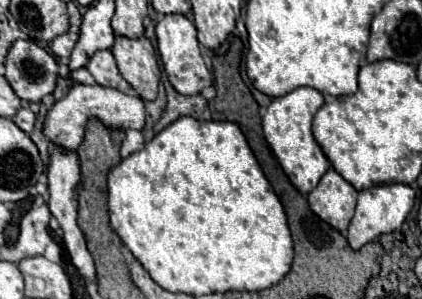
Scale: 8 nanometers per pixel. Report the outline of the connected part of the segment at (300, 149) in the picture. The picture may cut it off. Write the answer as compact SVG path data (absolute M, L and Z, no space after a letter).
M299 87L283 97L277 97L267 107L267 113L263 115L263 133L267 143L271 145L275 157L279 159L285 175L289 181L299 189L301 195L307 195L311 189L317 187L319 179L325 175L325 171L331 167L329 159L317 145L313 133L311 133L311 121L317 109L325 103L323 95L313 87Z

